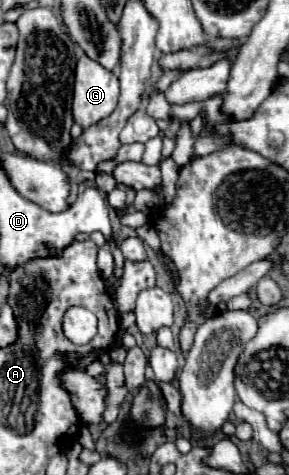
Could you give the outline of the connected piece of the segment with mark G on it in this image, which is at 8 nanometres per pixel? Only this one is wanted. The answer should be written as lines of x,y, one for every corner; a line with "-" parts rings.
82,55
76,63
76,83
72,101
74,121
82,129
88,129
90,125
108,117
116,109
118,95
118,77
112,75
108,69
100,67
96,61

